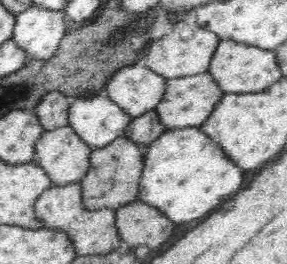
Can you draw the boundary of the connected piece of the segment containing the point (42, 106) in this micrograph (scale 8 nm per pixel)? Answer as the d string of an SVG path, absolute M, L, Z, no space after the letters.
M58 91L49 92L33 110L46 131L53 131L68 125L70 104L66 95Z

